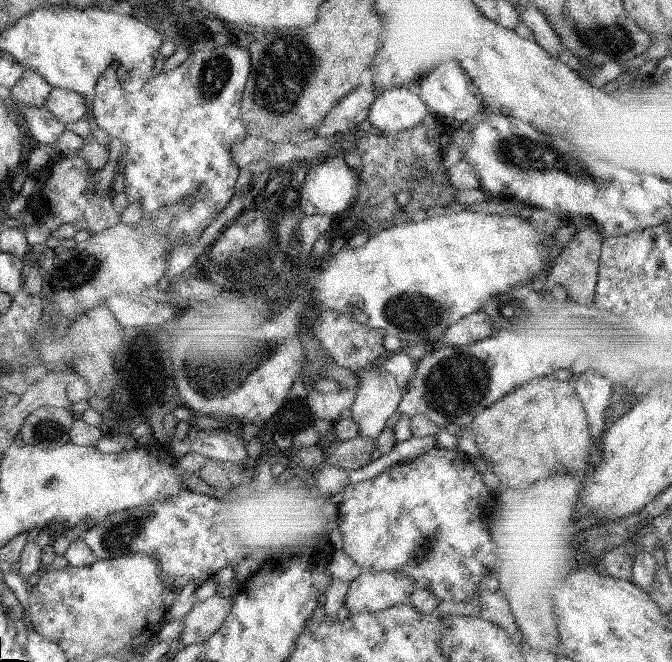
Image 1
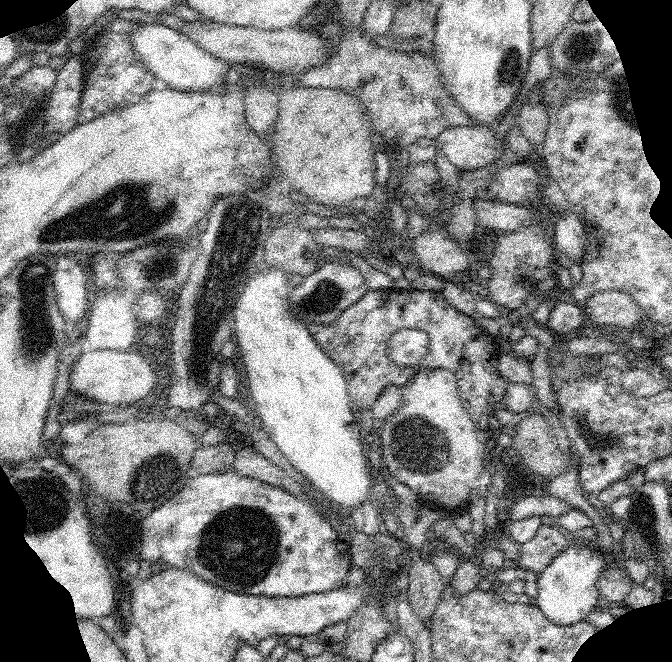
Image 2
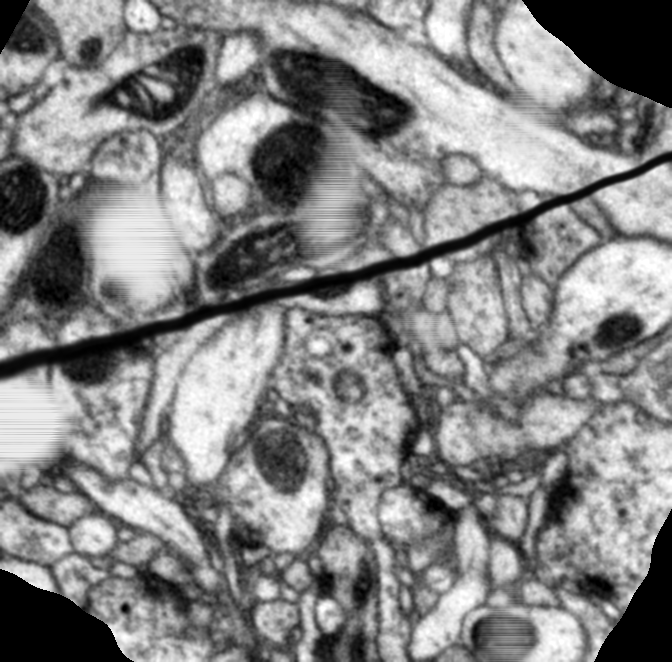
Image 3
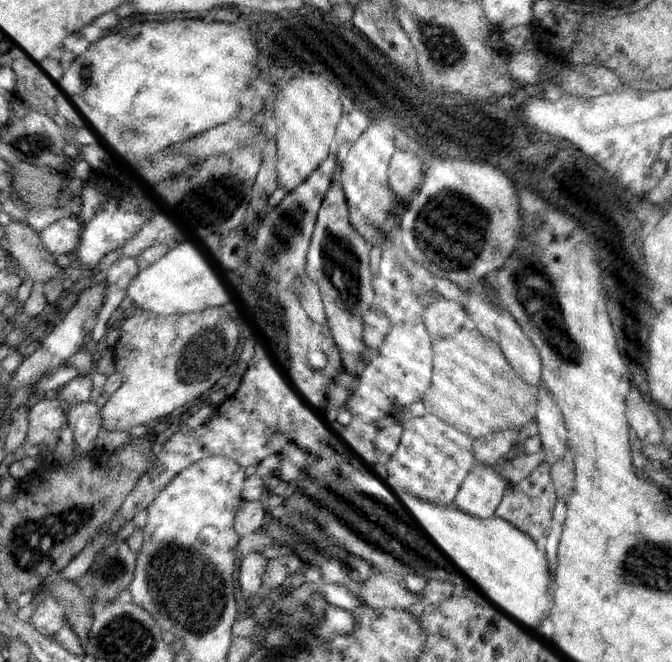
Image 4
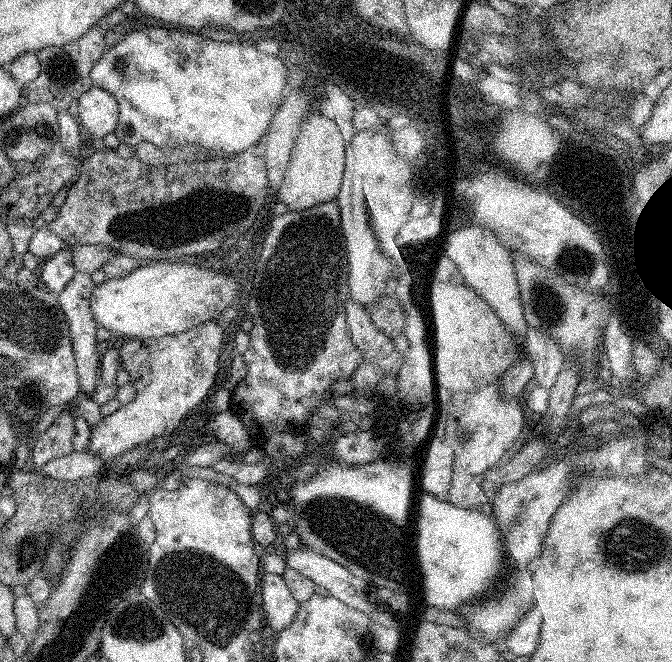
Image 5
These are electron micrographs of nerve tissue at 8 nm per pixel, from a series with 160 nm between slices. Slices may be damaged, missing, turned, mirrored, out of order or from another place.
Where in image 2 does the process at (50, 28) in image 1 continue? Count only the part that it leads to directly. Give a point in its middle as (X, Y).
(191, 628)

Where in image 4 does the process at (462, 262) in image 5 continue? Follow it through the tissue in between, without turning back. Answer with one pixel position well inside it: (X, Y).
(492, 320)

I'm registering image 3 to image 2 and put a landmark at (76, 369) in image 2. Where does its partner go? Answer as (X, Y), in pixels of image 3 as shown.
(158, 145)

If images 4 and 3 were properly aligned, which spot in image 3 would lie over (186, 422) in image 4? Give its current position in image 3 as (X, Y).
(337, 503)

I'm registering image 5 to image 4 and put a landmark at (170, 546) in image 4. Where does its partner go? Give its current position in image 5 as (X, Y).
(187, 551)

